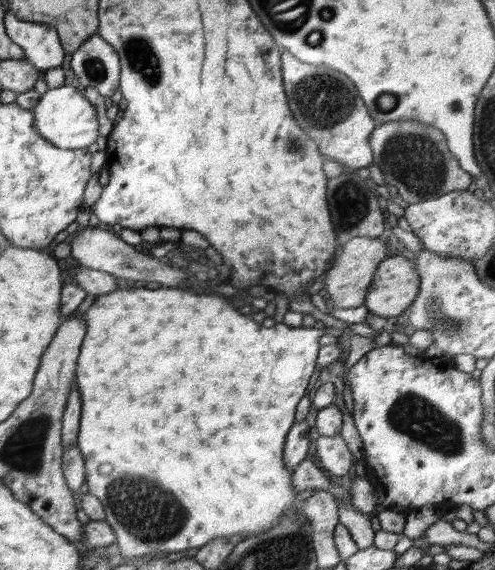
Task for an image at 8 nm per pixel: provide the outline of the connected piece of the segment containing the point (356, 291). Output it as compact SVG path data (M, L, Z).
M355 237L343 243L334 257L332 268L322 277L322 281L326 284L323 292L326 301L342 309L363 305L374 272L384 258L388 258L388 246L379 237Z

